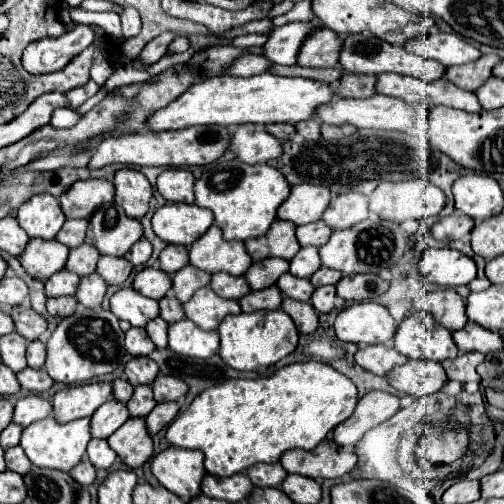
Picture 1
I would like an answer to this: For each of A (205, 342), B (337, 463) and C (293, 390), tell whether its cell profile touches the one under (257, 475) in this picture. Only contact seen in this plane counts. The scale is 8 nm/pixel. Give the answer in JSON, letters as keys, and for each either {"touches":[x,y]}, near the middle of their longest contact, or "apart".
{"A":"apart","B":{"touches":[283,467]},"C":{"touches":[262,462]}}

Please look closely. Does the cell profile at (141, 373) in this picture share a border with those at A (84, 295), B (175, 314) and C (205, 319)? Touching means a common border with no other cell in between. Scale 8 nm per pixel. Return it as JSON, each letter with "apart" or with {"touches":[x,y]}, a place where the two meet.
{"A":"apart","B":"apart","C":"apart"}

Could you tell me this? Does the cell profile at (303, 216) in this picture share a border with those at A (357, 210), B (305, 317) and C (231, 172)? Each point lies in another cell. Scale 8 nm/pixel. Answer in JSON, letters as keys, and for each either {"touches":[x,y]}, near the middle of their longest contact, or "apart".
{"A":{"touches":[326,208]},"B":"apart","C":{"touches":[282,202]}}

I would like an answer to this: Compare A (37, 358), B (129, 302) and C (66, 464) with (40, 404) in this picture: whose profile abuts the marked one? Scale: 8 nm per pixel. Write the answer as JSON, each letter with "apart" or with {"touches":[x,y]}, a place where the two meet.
{"A":"apart","B":"apart","C":{"touches":[37,421]}}

